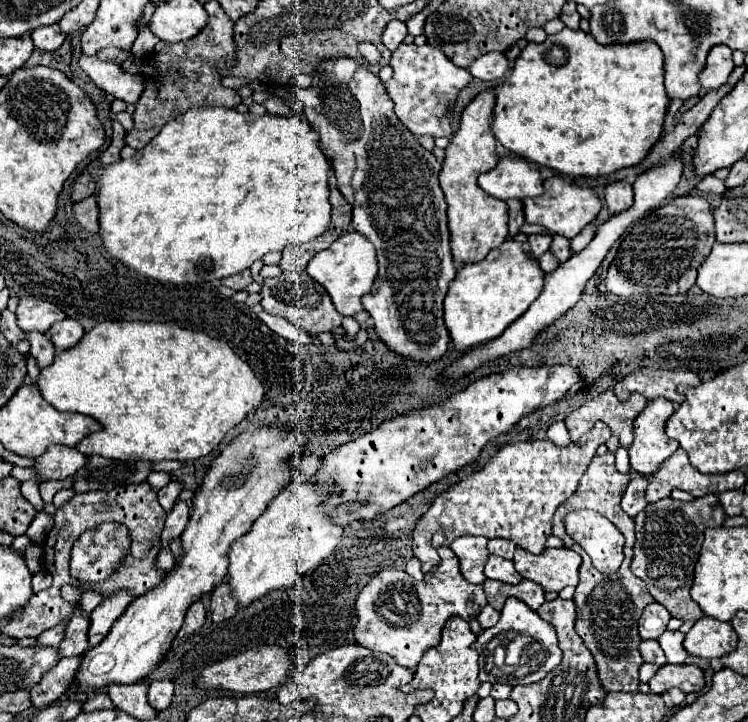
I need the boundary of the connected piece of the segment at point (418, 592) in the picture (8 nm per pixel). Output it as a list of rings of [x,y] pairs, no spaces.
[[[442,546],[440,564],[428,582],[410,584],[410,576],[402,570],[382,570],[370,580],[370,584],[360,592],[356,600],[358,624],[354,628],[356,642],[364,648],[384,652],[392,656],[400,666],[416,668],[422,654],[438,646],[442,628],[448,618],[460,616],[464,620],[474,620],[478,612],[486,606],[486,596],[482,586],[464,580],[458,568],[458,558],[448,546]]]

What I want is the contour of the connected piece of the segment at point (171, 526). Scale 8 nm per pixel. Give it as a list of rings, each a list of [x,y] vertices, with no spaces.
[[[176,502],[174,510],[168,512],[166,516],[166,526],[162,530],[162,544],[168,544],[172,538],[178,538],[186,524],[188,524],[188,516],[190,516],[190,508],[184,502]]]

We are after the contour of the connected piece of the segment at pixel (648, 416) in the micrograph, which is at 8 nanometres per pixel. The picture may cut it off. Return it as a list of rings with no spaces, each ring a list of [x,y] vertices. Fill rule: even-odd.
[[[654,398],[648,402],[648,406],[638,414],[638,418],[634,420],[634,444],[628,448],[630,454],[630,468],[642,476],[652,476],[658,466],[674,454],[674,450],[678,450],[678,442],[670,440],[664,432],[664,424],[666,420],[672,416],[674,412],[674,404],[670,404],[666,398]]]

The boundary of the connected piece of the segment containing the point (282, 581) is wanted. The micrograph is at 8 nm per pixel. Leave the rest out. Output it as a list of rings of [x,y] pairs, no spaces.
[[[292,480],[268,504],[264,514],[252,524],[252,530],[232,544],[228,584],[240,606],[248,606],[272,590],[290,588],[304,572],[320,566],[338,548],[342,526],[336,526],[320,508],[332,494],[340,494],[332,480]]]

